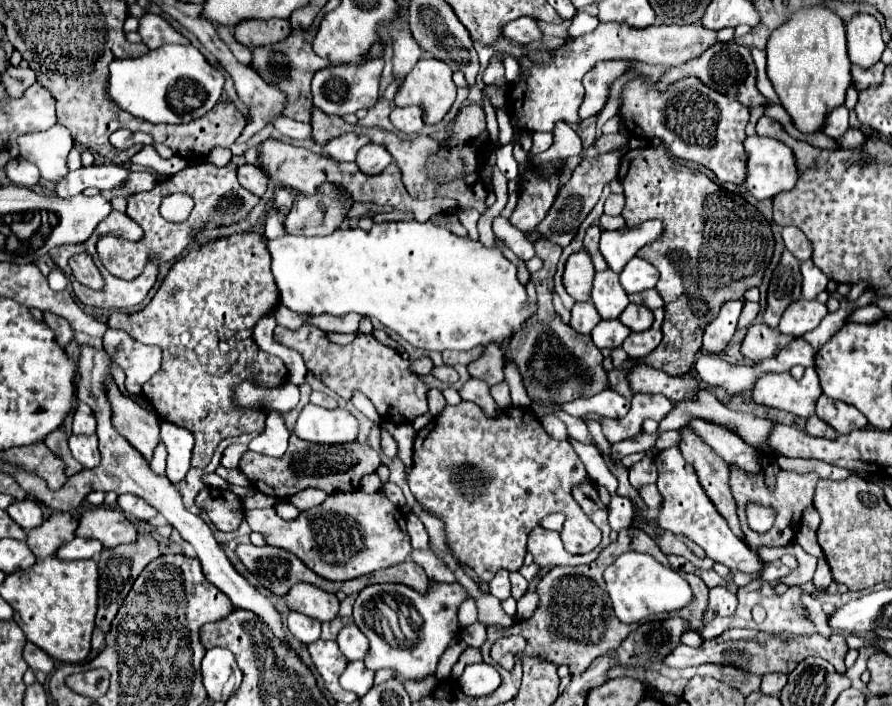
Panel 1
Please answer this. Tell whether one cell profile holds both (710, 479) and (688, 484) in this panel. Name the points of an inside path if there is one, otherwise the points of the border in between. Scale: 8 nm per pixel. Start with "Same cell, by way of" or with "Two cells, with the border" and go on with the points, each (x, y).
Two cells, with the border (684, 457), (685, 461), (693, 466), (701, 487), (703, 487), (707, 497), (709, 497), (711, 503), (714, 503), (715, 507)

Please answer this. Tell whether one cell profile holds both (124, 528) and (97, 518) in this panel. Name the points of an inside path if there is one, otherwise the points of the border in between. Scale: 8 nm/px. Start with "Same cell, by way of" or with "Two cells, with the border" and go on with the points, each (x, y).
Same cell, by way of (109, 522)

